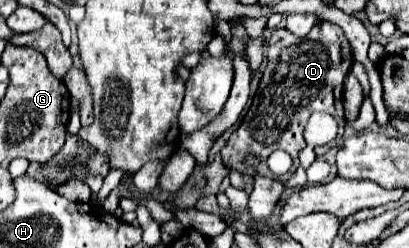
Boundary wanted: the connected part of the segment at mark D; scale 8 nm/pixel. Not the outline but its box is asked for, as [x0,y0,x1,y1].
[222,21,352,181]

